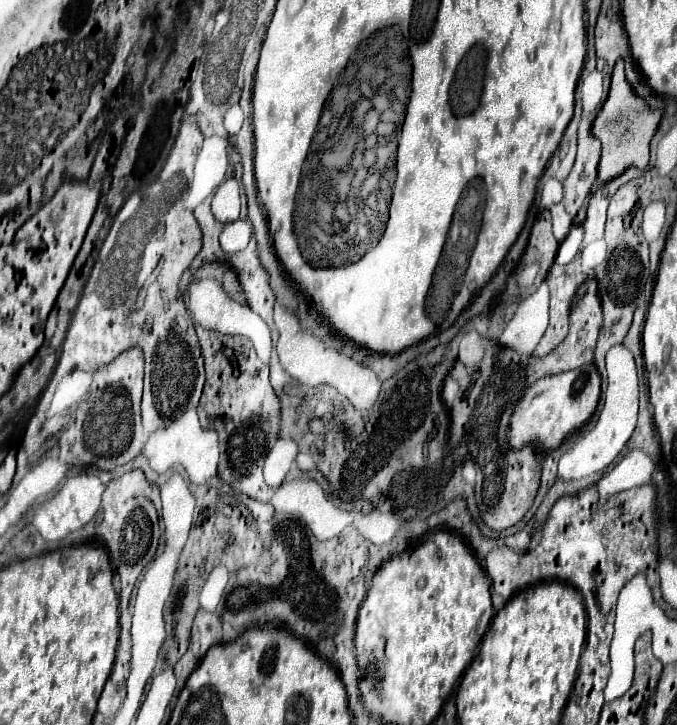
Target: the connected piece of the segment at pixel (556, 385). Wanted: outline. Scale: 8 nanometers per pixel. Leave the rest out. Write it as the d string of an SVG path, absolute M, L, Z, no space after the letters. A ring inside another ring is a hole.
M593 363L577 367L557 377L539 379L539 383L527 387L521 403L511 419L509 443L511 447L523 447L527 443L537 445L543 451L557 449L561 441L579 429L595 411L601 393L601 377Z

